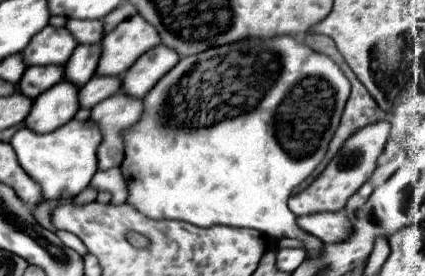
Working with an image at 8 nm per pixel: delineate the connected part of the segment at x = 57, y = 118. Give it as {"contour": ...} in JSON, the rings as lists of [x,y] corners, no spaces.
{"contour":[[[57,82],[57,86],[49,88],[45,94],[37,96],[33,100],[33,106],[25,118],[25,126],[37,134],[41,132],[53,132],[55,128],[67,124],[75,112],[77,106],[77,86],[71,82]]]}

